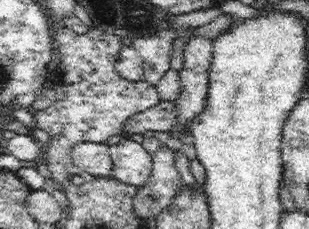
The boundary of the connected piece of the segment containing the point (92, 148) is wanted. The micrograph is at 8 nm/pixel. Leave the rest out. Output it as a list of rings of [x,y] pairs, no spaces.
[[[79,142],[71,152],[74,164],[81,170],[96,176],[112,174],[112,159],[106,143]]]

